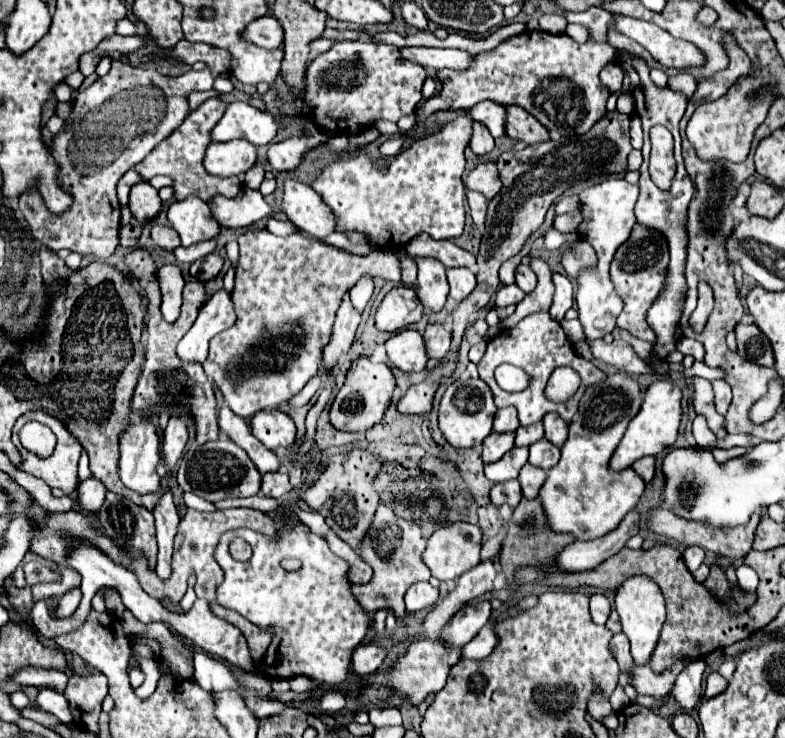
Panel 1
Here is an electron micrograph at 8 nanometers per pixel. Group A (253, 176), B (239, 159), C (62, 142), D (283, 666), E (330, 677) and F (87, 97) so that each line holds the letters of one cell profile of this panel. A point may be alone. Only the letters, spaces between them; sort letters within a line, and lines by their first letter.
A
B
C F
D E

